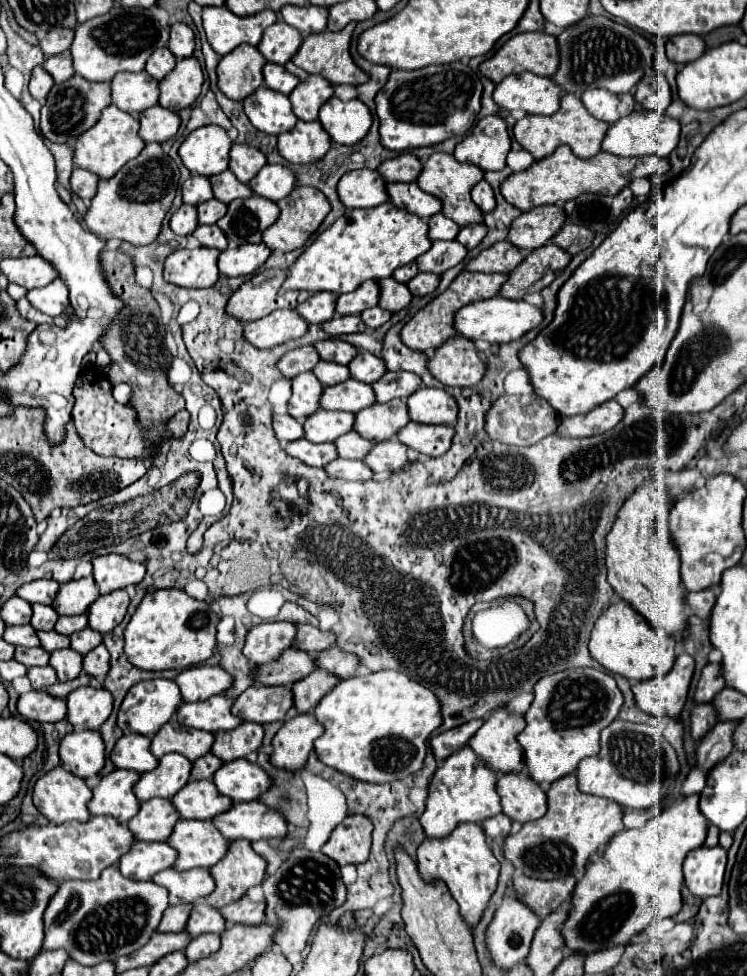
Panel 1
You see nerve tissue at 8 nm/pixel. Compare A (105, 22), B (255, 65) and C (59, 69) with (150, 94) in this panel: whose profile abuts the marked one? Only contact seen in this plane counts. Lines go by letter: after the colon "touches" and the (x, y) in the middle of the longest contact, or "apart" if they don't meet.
A: touches (125, 71)
B: apart
C: apart

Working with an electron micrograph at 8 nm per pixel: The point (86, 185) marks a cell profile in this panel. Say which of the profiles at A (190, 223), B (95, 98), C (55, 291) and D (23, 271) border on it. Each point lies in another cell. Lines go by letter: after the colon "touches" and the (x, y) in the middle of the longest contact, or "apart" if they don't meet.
A: apart
B: apart
C: apart
D: apart

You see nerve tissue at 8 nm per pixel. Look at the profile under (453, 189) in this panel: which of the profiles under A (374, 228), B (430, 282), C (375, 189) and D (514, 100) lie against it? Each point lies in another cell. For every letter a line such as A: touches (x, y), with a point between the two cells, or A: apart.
A: apart
B: apart
C: apart
D: apart

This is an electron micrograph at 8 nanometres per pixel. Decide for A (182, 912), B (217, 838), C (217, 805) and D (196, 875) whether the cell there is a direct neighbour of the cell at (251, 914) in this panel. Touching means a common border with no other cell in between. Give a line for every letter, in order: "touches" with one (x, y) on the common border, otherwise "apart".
A: apart
B: apart
C: apart
D: apart

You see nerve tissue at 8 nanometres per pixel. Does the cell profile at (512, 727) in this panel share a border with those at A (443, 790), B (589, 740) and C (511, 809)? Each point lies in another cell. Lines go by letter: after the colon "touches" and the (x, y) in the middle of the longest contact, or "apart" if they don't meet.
A: touches (482, 760)
B: touches (520, 743)
C: touches (511, 772)

